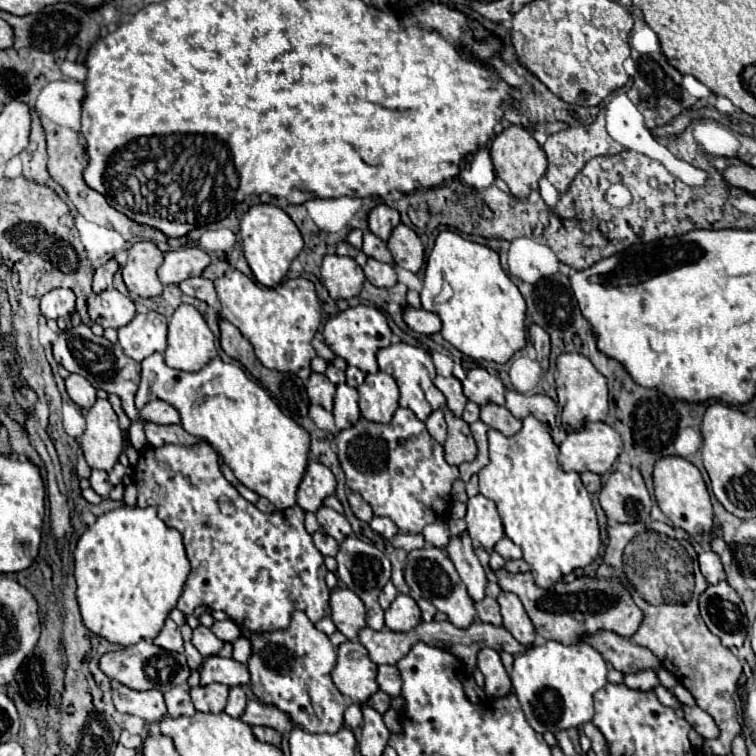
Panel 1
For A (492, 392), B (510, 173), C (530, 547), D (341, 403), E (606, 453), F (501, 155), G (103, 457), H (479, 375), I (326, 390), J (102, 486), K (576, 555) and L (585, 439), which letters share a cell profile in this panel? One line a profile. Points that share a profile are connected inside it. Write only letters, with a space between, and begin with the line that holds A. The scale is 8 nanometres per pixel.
A H
B F
C K
D
E L
G
I
J

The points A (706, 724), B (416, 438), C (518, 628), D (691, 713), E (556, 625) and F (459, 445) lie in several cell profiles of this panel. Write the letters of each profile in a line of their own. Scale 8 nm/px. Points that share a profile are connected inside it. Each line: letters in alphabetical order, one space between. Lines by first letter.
A D
B
C
E
F

